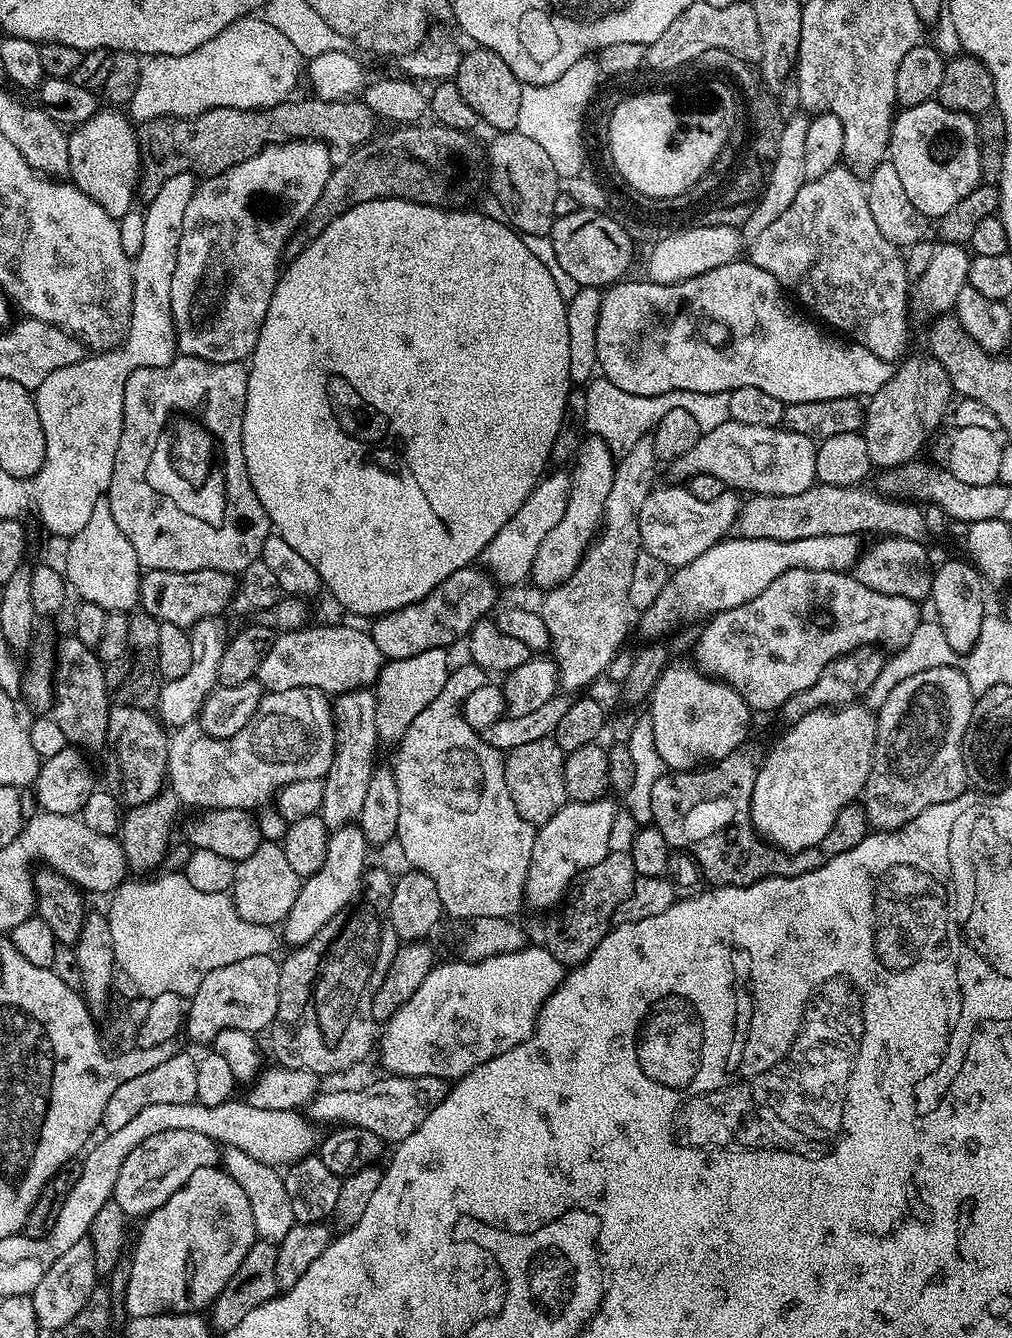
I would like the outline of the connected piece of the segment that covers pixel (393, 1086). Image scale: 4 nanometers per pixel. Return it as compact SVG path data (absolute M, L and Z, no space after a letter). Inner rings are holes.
M381 1075L381 1080L368 1084L365 1088L356 1088L351 1092L344 1088L341 1092L324 1092L312 1097L306 1105L306 1115L313 1125L347 1126L370 1130L385 1145L401 1144L420 1123L438 1106L448 1093L449 1085L440 1076L393 1076ZM324 1092L324 1093L323 1093Z

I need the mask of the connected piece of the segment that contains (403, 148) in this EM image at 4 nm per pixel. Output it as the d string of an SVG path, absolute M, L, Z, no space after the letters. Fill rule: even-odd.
M429 122L416 124L413 128L396 126L385 136L377 135L366 144L361 144L344 161L332 169L330 178L314 202L313 211L295 233L297 245L303 246L318 234L341 212L358 206L367 200L384 200L393 196L399 200L413 200L435 208L455 209L464 200L468 188L464 183L472 171L482 164L482 148L471 140L471 135L454 130L445 124ZM380 136L380 137L379 137Z

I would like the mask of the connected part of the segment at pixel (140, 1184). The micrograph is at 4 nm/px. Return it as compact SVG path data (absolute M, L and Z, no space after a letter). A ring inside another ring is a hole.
M166 1130L146 1138L122 1162L118 1170L118 1182L114 1182L112 1199L122 1206L129 1218L143 1218L158 1210L184 1185L199 1168L211 1168L218 1160L218 1144L206 1138L206 1134L194 1134L194 1130Z

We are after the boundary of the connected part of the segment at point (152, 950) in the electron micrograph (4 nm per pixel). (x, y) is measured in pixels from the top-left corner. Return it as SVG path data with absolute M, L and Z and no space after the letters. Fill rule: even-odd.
M165 871L160 875L155 878L125 879L111 893L112 905L106 908L115 967L130 974L137 993L149 998L167 992L191 994L198 990L202 978L210 974L210 970L218 970L218 966L230 966L230 962L242 962L242 958L266 956L273 951L273 929L263 924L246 922L246 918L236 912L227 891L207 893L196 890L187 881L183 871Z

